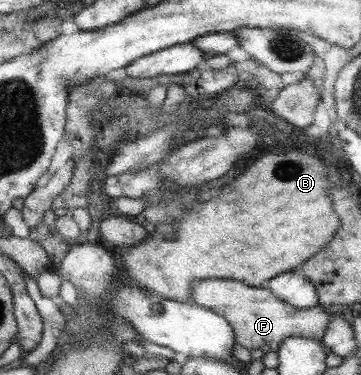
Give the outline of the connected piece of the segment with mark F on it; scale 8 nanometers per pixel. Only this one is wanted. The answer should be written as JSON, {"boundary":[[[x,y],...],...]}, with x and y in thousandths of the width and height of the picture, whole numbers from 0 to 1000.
{"boundary":[[[582,741],[532,752],[532,805],[626,848],[648,872],[654,915],[687,933],[717,928],[731,941],[770,939],[781,912],[809,896],[892,909],[922,848],[920,837],[898,829],[892,813],[864,824],[817,821],[753,781],[737,760],[709,768],[654,747]]]}

